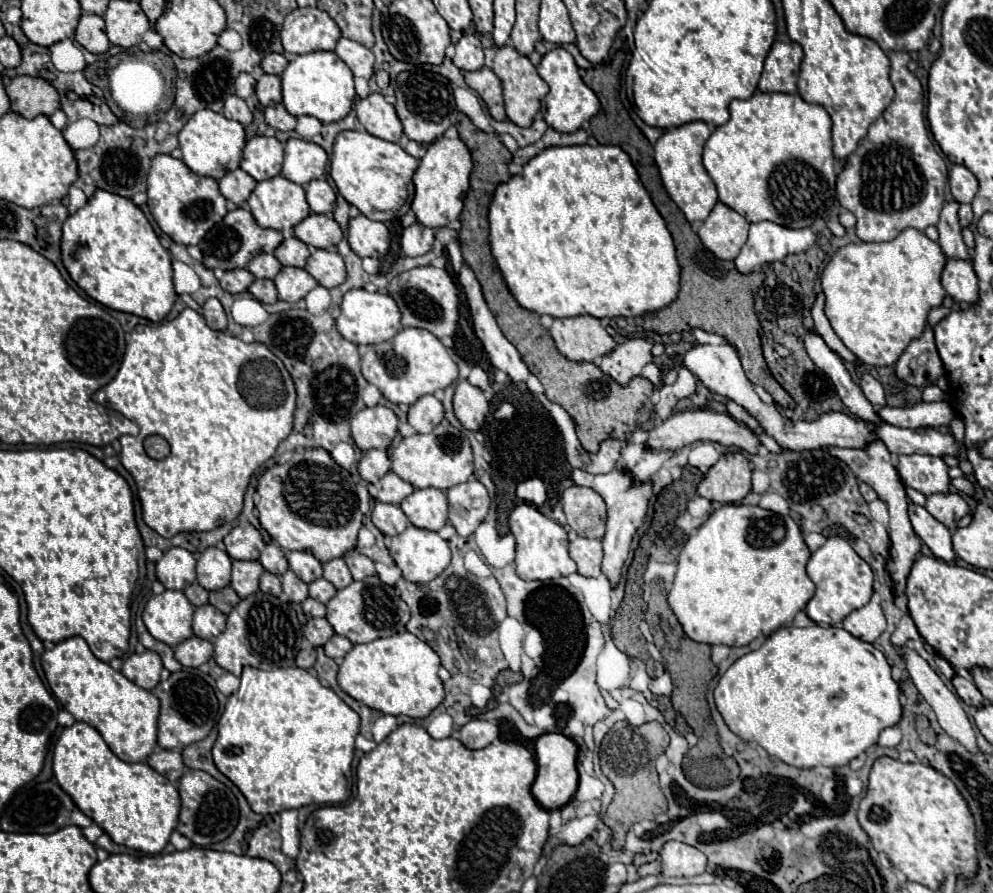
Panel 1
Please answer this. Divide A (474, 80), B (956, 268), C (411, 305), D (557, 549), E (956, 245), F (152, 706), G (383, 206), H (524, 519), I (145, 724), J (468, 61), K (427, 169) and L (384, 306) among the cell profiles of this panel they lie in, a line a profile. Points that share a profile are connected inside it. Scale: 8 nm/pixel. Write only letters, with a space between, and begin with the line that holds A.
A
B
C
D H
E
F I
G
J
K
L

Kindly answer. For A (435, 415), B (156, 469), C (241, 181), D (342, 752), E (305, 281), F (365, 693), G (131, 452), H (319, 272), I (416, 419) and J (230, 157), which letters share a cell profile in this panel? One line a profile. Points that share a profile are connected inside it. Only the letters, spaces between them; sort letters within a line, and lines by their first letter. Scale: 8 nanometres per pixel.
A I
B G
C
D
E
F
H
J

